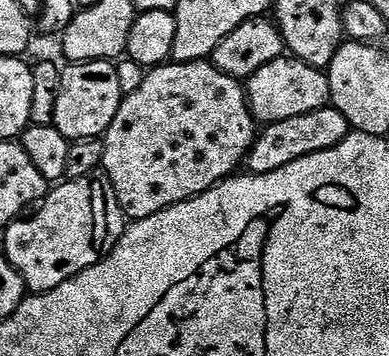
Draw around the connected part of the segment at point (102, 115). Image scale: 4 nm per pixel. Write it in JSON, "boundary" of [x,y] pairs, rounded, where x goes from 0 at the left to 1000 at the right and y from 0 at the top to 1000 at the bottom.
{"boundary":[[[201,171],[157,197],[152,278],[141,278],[134,351],[177,393],[221,396],[237,385],[267,388],[306,312],[316,264],[306,244],[301,185],[285,171]]]}

